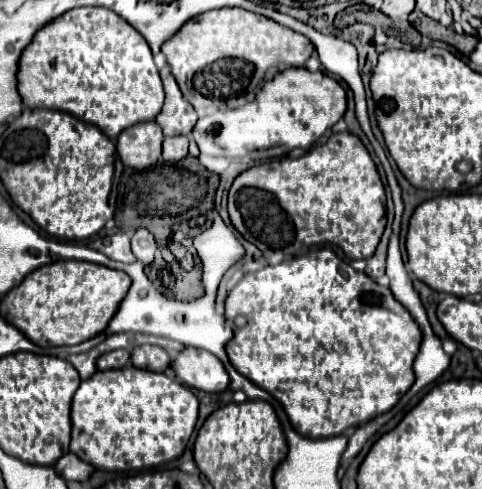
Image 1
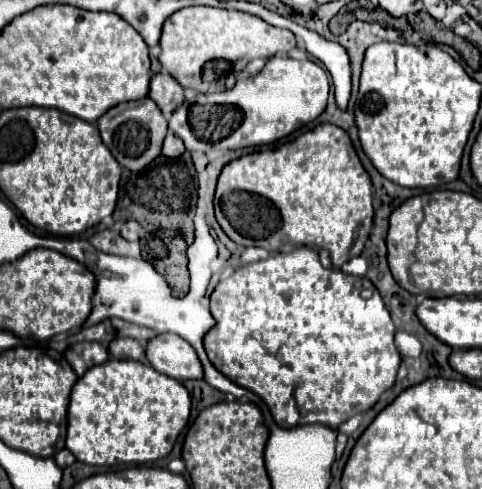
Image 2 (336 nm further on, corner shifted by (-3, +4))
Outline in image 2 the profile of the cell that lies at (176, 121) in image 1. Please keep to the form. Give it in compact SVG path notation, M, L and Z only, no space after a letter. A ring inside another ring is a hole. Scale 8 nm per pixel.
M161 71L151 77L149 97L159 105L165 117L171 117L171 113L183 103L183 87L167 71Z

